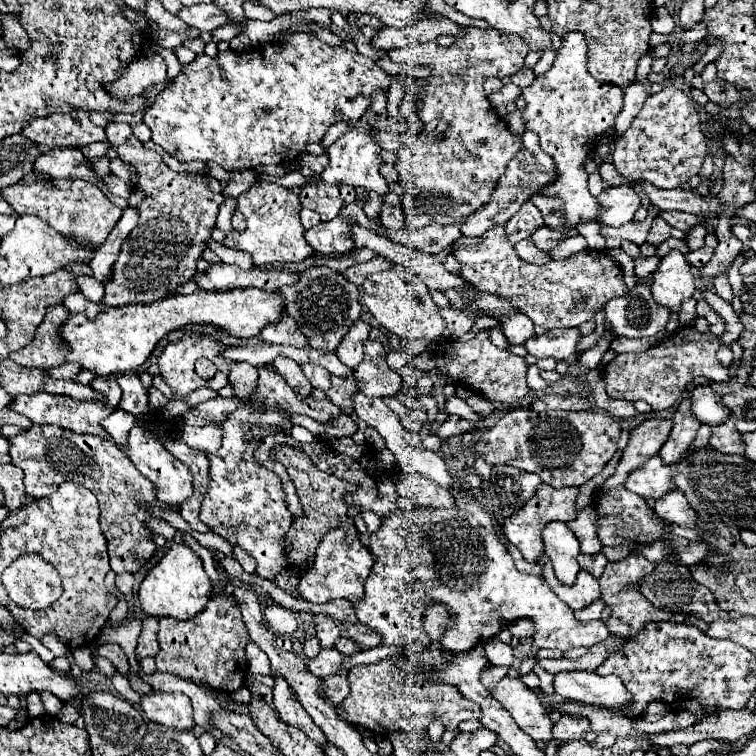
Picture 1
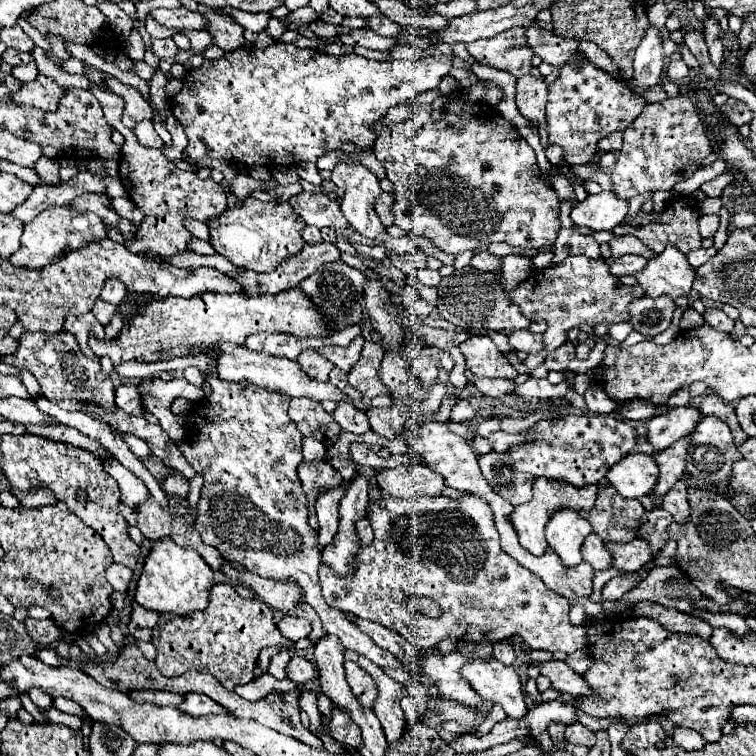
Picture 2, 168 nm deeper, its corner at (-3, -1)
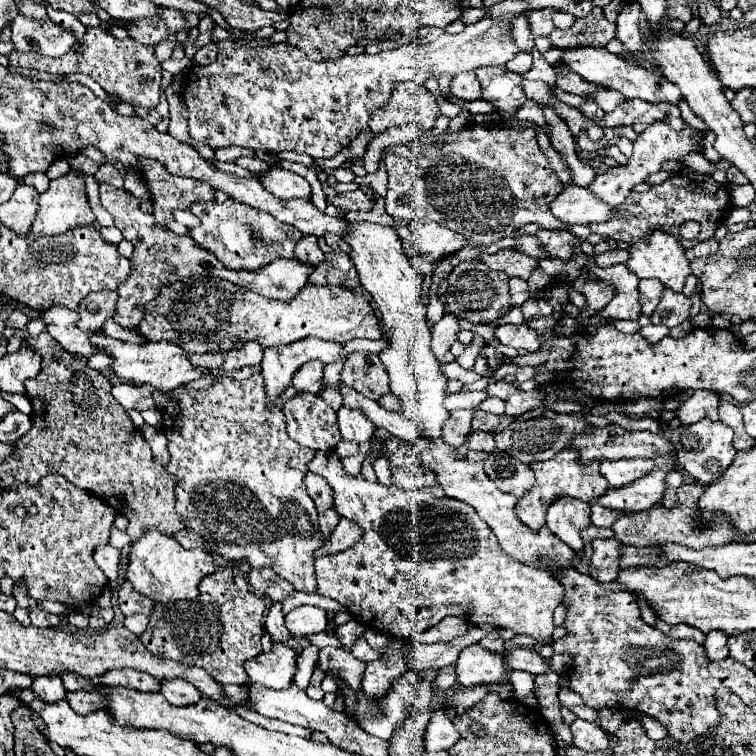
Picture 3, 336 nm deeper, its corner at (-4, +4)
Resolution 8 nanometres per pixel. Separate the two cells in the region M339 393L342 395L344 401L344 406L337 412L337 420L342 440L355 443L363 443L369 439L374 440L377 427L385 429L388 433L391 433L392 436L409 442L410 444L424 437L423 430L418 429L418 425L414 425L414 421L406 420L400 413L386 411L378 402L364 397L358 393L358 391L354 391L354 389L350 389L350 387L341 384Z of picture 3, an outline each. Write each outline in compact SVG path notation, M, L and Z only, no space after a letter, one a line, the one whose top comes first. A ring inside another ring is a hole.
M341 384L339 393L342 395L344 405L363 413L374 423L375 427L385 429L392 436L410 444L424 437L423 430L418 429L418 425L414 425L414 421L406 420L400 413L386 411L378 402L364 397L358 391Z
M344 405L337 412L337 420L342 440L355 443L374 440L377 427L358 410Z

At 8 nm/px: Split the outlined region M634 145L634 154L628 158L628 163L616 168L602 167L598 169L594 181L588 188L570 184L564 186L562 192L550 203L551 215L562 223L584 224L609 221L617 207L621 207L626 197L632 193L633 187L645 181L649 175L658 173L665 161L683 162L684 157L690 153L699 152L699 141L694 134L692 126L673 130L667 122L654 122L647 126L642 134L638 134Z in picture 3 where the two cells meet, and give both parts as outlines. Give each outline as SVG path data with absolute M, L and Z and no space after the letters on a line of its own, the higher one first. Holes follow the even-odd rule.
M654 122L647 126L642 134L638 134L634 145L634 154L628 158L628 163L616 168L602 167L604 171L598 169L594 181L590 182L588 189L600 199L614 208L621 207L626 197L632 193L633 187L645 181L649 175L658 173L665 161L683 162L684 157L690 153L699 152L699 141L694 134L692 126L673 130L667 122Z
M570 184L550 203L550 212L562 223L588 225L609 221L617 208L600 201L590 189Z

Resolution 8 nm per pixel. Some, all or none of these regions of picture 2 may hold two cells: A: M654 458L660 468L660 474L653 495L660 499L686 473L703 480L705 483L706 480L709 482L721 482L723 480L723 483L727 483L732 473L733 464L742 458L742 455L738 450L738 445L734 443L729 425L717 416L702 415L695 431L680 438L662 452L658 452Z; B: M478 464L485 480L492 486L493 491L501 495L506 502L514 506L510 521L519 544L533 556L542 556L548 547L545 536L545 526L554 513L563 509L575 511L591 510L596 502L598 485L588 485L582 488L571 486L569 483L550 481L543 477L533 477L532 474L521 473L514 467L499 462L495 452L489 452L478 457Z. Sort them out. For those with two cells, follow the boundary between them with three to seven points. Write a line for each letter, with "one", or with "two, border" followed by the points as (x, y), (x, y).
A: two, border (691, 432), (687, 457), (685, 459), (686, 472)
B: two, border (535, 477), (532, 481), (531, 496), (527, 501), (514, 507)

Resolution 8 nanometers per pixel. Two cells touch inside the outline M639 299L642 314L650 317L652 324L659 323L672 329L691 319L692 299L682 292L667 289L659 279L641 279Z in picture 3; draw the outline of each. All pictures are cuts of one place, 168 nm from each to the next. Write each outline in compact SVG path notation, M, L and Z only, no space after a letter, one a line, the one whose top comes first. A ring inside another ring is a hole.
M641 279L639 284L639 299L643 315L646 315L647 317L653 315L665 289L666 285L663 285L659 279Z
M666 288L661 295L658 307L654 310L653 315L650 316L651 323L659 323L672 329L672 327L691 319L690 307L692 307L690 297L686 297L682 292L674 292Z

